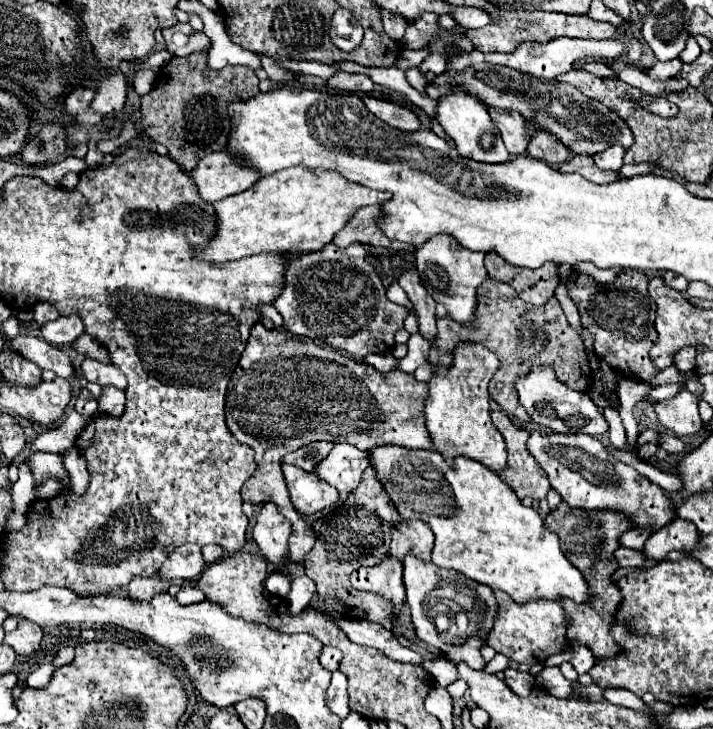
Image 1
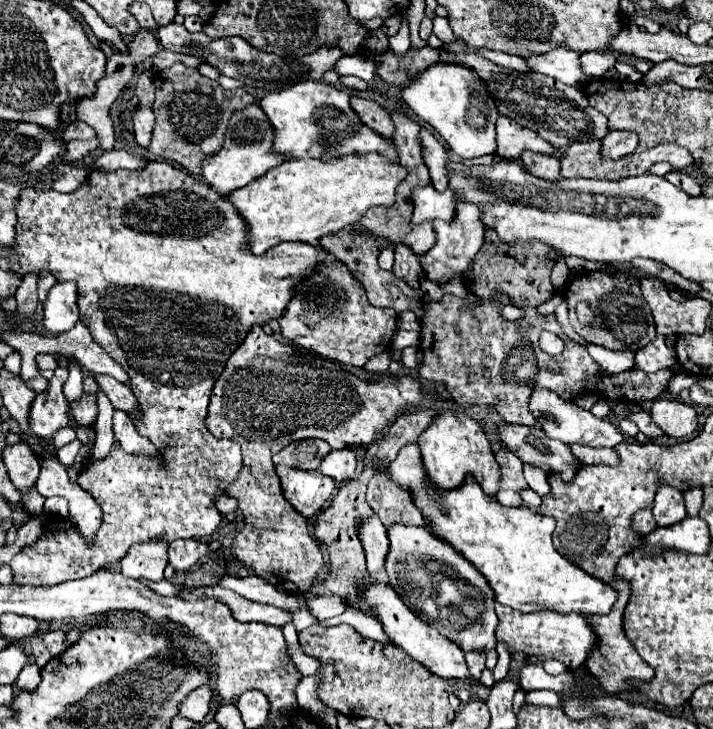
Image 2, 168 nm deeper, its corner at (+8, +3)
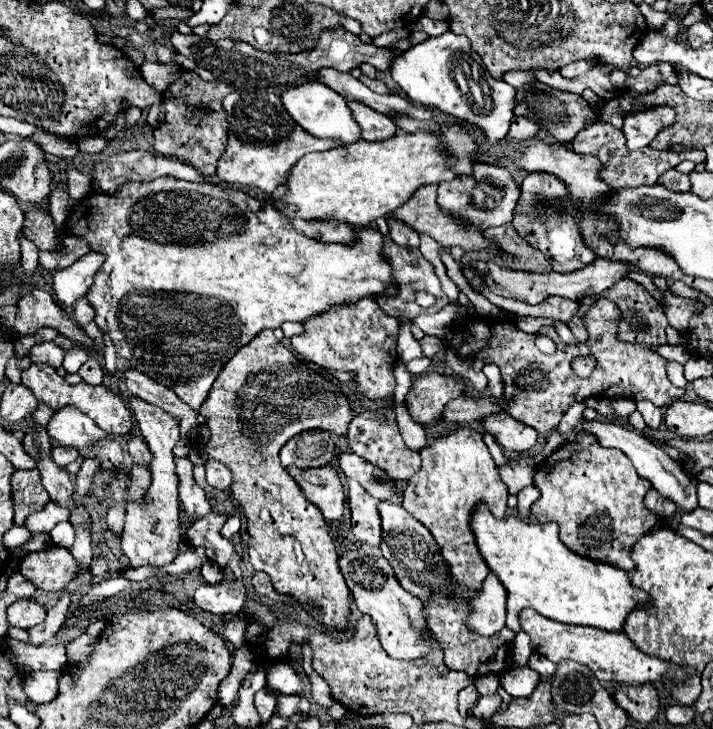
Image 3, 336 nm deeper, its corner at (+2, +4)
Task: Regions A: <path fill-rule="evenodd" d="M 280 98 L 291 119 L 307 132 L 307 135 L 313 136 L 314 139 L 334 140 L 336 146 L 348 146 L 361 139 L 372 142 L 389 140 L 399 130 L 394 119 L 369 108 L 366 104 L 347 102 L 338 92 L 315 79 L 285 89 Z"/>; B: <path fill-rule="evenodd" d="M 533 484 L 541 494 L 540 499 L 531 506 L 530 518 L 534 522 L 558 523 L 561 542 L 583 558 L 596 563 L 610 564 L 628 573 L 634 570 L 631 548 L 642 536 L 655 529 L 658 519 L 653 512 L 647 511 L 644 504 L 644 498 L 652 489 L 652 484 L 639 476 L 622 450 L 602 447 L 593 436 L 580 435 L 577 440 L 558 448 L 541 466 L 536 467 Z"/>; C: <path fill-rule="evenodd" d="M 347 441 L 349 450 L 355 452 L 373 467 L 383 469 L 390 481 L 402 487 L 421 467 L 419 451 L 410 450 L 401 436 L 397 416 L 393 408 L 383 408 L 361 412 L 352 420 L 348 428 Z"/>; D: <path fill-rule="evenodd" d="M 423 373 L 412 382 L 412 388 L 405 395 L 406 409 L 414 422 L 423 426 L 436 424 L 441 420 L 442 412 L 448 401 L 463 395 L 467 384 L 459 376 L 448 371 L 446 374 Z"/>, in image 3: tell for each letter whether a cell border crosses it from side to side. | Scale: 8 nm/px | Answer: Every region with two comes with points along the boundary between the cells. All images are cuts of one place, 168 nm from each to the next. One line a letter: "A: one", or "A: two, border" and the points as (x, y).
A: two, border (347, 102), (355, 122), (361, 128), (362, 138)
B: one
C: one
D: one

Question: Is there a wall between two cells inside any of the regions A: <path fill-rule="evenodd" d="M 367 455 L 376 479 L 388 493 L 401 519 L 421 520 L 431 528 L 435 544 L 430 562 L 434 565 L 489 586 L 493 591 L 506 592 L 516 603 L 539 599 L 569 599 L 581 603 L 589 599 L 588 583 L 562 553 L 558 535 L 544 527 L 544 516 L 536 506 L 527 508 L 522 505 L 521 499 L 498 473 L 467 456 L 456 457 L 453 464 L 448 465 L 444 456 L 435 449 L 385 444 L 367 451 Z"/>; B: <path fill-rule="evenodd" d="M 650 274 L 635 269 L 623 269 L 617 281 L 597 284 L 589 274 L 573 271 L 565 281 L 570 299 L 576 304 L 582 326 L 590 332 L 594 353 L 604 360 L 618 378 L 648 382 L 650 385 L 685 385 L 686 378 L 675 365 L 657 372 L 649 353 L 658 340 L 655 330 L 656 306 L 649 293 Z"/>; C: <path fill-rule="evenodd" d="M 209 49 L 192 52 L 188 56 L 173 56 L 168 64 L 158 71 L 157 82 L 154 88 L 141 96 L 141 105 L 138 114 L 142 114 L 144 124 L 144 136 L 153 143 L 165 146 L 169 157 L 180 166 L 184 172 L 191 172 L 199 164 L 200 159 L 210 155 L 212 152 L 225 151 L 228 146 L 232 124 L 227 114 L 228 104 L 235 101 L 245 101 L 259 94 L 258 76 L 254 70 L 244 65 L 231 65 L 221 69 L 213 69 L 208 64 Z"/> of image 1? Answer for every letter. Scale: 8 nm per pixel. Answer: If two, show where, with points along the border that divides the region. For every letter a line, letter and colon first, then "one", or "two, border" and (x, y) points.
A: one
B: one
C: one

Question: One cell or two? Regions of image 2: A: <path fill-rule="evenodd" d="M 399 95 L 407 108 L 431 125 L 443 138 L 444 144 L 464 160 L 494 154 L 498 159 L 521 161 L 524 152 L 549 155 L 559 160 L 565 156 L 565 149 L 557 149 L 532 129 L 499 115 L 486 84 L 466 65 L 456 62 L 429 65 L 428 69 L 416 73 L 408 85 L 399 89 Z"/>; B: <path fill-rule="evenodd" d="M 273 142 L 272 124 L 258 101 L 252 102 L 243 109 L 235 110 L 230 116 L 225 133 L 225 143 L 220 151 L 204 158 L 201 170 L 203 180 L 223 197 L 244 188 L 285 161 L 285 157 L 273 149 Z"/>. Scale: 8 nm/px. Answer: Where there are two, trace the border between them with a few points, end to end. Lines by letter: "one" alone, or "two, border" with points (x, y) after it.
A: two, border (499, 115), (494, 126), (496, 141), (494, 154)
B: one

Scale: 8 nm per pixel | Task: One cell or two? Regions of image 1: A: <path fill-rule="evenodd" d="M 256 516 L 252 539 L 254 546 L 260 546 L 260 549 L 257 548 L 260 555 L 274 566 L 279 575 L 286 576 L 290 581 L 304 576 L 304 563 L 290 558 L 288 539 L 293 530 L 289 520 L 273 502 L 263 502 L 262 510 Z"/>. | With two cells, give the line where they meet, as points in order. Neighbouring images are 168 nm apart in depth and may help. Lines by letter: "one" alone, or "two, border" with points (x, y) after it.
A: one

